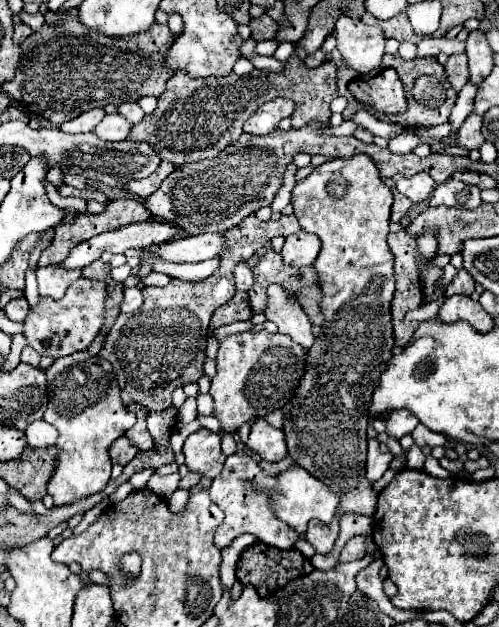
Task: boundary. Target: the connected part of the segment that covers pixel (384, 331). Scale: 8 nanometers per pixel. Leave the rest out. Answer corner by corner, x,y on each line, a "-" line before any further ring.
358,154
352,158
330,160
318,166
304,180
298,180
292,190
292,204
300,226
306,232
314,232
322,242
314,270
322,290
320,310
324,314
324,326
322,336
316,338
312,348
306,352
306,372
300,378
300,386
284,406
282,430
286,436
288,456
314,478
324,482
340,498
336,518
330,524
312,520
308,522
306,530
306,540
316,548
316,552
328,554
338,538
338,518
342,514
350,512
372,516
376,510
378,494
372,490
372,484
366,478
366,430
370,420
372,392
376,390
380,374
386,370
394,348
390,316
390,304
394,296
394,256
386,244
392,192
380,180
376,164
366,154

